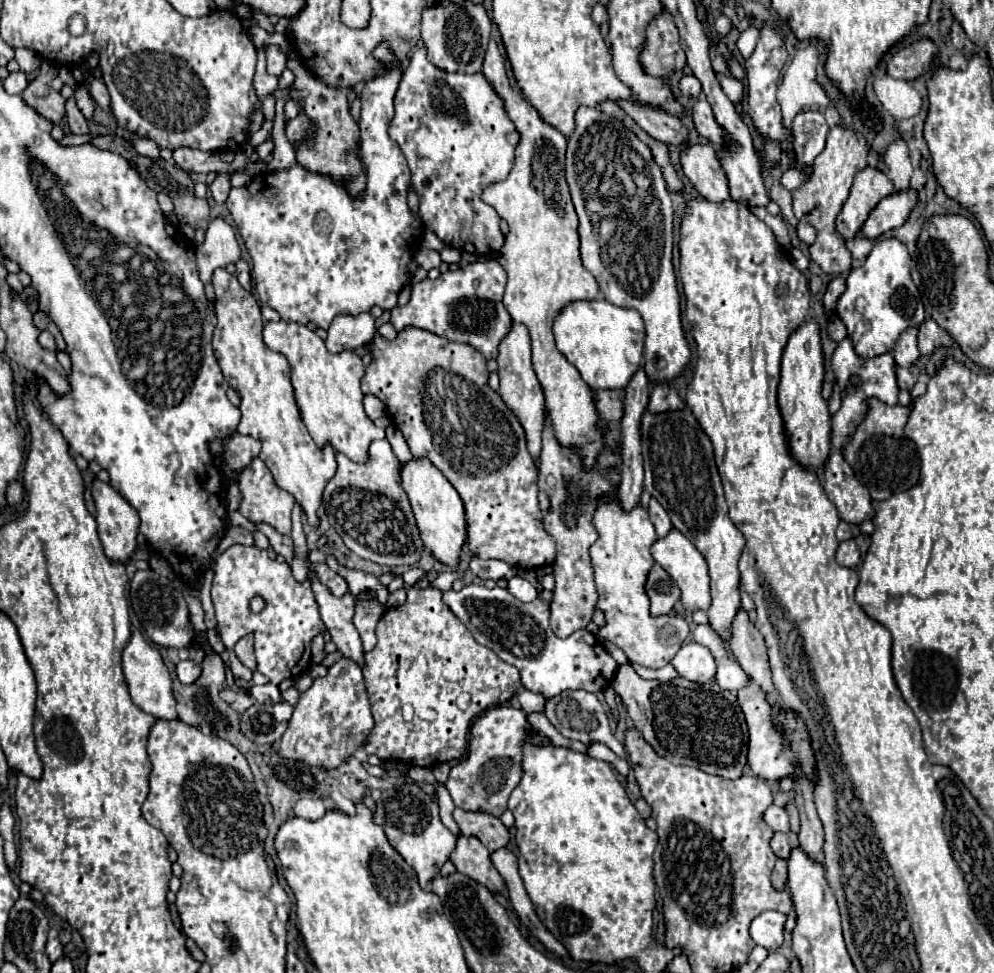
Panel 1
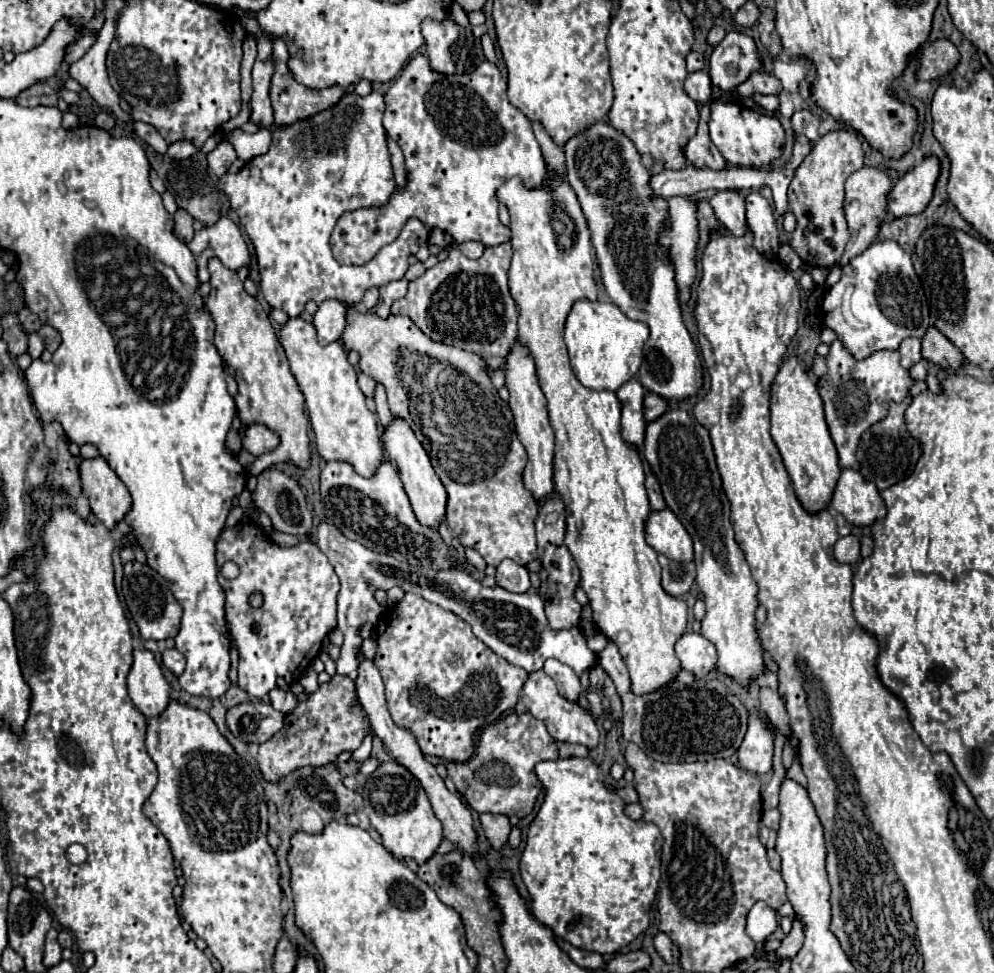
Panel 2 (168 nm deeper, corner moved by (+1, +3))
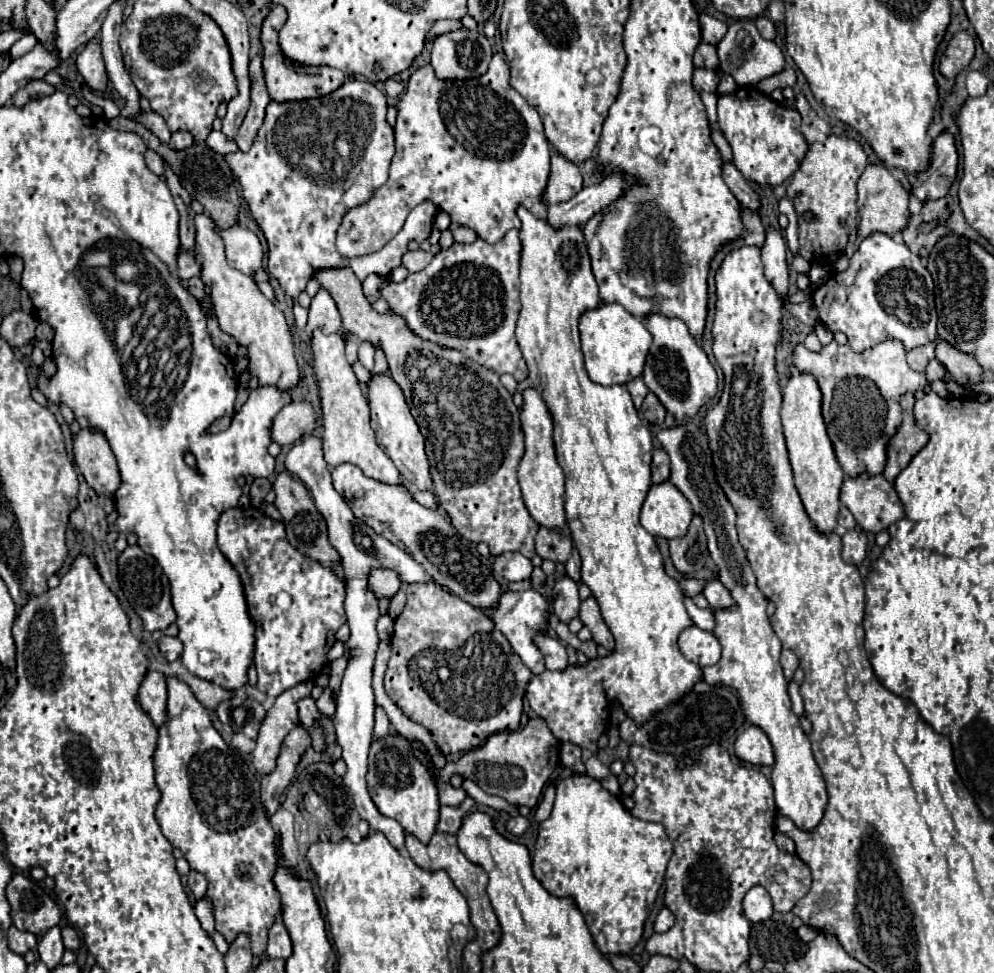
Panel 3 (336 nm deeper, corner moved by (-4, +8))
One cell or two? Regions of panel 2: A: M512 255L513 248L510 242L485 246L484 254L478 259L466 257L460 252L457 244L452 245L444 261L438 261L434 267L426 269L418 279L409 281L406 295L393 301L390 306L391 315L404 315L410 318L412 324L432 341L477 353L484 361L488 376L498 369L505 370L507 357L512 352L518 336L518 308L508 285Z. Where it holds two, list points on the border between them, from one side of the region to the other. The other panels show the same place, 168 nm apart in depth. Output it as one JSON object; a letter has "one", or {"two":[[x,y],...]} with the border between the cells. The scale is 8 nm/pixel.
{"A":"one"}

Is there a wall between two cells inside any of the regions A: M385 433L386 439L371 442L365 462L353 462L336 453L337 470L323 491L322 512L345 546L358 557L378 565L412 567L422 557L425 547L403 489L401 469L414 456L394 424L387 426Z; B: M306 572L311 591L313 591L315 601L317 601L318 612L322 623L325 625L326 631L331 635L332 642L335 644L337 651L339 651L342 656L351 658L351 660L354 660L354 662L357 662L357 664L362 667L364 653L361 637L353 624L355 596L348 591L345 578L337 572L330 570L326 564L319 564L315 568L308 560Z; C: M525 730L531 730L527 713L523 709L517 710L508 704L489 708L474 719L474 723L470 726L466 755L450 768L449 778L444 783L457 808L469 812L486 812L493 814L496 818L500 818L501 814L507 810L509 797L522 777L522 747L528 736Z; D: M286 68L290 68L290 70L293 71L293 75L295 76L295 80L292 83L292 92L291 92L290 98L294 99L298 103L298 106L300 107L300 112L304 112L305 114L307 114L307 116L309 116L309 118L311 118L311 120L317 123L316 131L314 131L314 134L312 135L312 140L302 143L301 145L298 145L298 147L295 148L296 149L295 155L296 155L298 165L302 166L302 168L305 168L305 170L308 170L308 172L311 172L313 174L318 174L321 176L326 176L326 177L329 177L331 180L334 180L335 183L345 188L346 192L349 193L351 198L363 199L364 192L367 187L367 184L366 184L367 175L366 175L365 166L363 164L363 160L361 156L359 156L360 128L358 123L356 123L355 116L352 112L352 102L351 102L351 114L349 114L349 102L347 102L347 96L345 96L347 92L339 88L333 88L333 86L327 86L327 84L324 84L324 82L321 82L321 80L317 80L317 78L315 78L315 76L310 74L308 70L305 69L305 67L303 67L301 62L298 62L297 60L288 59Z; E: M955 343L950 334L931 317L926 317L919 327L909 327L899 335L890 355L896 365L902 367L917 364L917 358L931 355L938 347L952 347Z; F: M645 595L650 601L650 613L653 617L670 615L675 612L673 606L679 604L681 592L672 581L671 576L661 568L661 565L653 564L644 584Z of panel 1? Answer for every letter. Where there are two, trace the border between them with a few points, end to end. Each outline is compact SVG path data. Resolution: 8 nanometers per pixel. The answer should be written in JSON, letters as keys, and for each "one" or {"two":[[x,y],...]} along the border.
{"A":{"two":[[386,438],[392,452],[402,464]]},"B":{"two":[[316,567],[317,577],[333,593],[341,595],[348,591]]},"C":"one","D":"one","E":{"two":[[918,327],[917,347],[922,356]]},"F":"one"}

